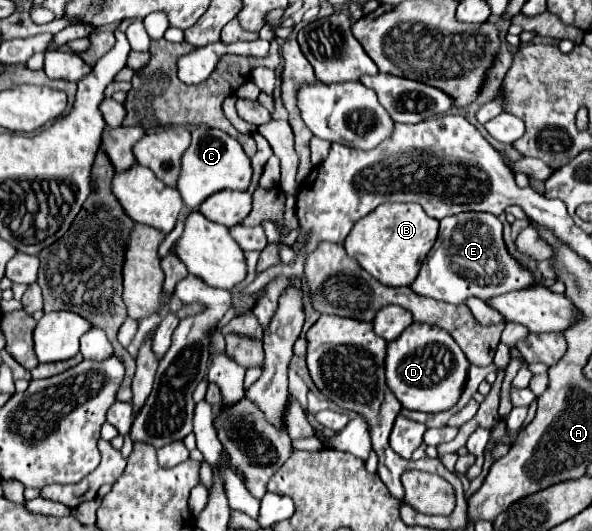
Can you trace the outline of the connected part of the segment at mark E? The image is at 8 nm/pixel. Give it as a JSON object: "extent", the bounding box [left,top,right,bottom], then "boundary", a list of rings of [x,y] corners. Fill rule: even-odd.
{"extent":[409,212,533,304],"boundary":[[[463,212],[443,218],[437,242],[423,260],[419,276],[409,288],[425,298],[465,304],[465,300],[471,296],[489,300],[503,292],[533,286],[533,274],[507,252],[501,228],[503,226],[497,216],[487,212]]]}

